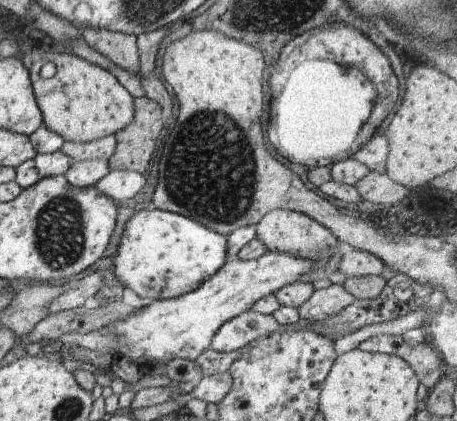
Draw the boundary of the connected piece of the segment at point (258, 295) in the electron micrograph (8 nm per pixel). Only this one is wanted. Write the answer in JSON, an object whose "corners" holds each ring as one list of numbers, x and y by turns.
{"corners":[[268,250,256,260,232,257,196,290,178,298,154,301,128,315,122,322,117,320,108,325,107,329,118,337,111,352,114,356,130,358,142,368,148,368,153,361,166,363,175,358,195,361,202,352,211,348,214,335,226,321,250,310,258,300,278,292,283,286,300,281,314,268,314,260]]}

